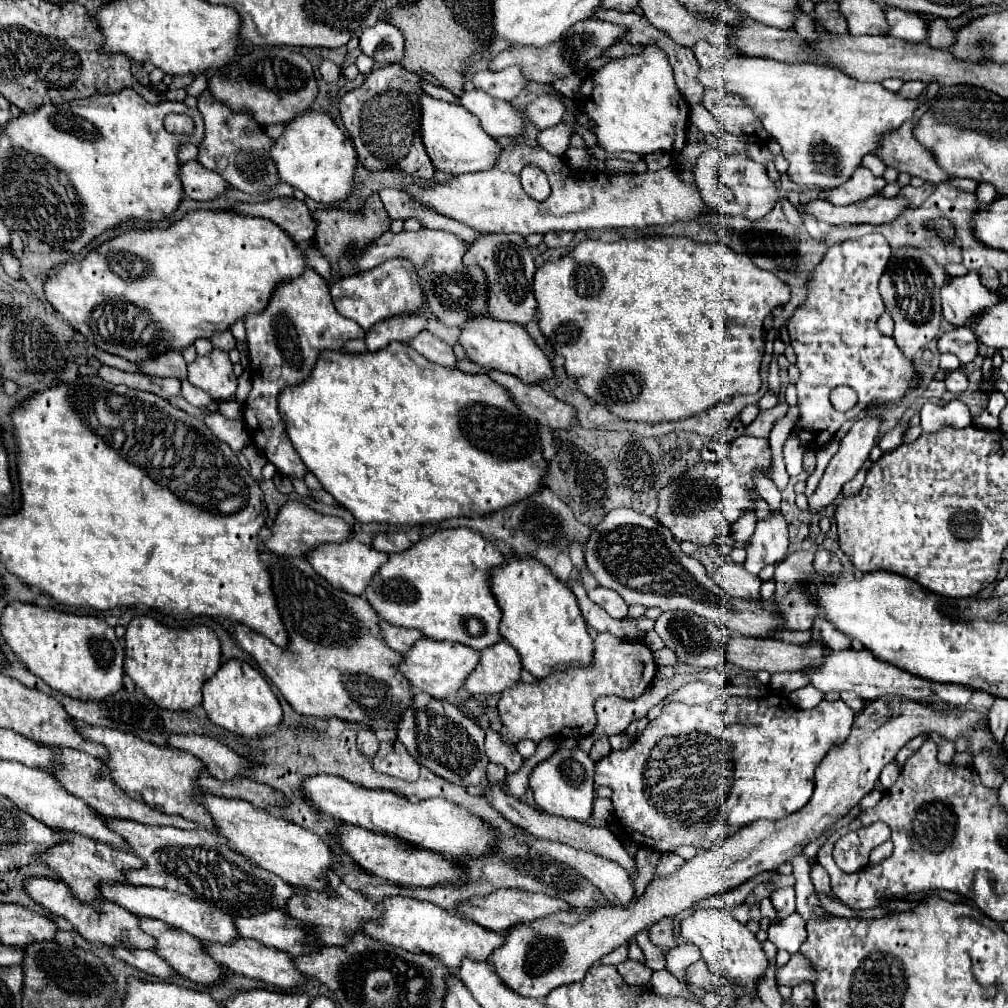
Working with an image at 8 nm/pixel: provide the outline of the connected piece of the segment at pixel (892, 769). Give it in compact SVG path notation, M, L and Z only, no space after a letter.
M890 762L890 764L882 770L882 774L880 774L880 784L888 790L888 788L894 784L894 780L896 780L898 774L900 774L900 766L898 766L896 762Z

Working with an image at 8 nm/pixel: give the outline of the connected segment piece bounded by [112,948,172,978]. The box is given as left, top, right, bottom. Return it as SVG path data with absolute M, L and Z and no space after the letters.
M112 948L112 954L120 960L124 960L126 964L150 974L150 976L160 976L160 978L168 978L172 974L172 968L158 958L152 950L136 950L136 948Z

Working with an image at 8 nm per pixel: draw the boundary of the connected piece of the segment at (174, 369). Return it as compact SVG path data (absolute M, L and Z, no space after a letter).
M162 352L158 356L150 356L142 362L136 362L136 366L148 374L148 376L172 376L178 380L186 378L186 362L182 358L182 352Z

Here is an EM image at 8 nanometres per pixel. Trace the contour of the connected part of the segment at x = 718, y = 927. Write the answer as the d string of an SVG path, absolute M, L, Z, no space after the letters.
M698 908L688 918L680 922L680 932L686 942L692 942L700 948L704 962L708 968L728 980L738 980L746 990L756 994L756 980L766 970L766 954L756 936L746 928L746 924L738 922L734 916L716 908Z

